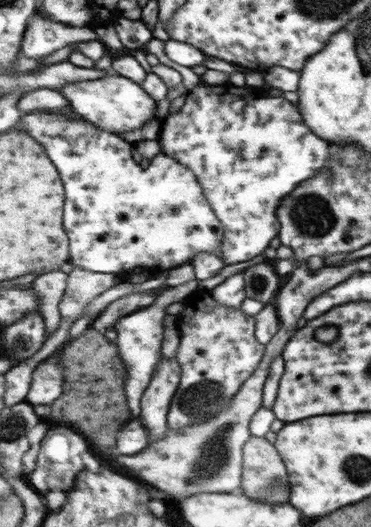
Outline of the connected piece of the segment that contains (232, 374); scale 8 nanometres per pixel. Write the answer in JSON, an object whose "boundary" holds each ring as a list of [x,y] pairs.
{"boundary":[[[199,290],[187,298],[187,310],[181,312],[178,320],[182,332],[178,360],[183,367],[183,380],[169,412],[173,430],[209,422],[225,412],[243,384],[258,371],[268,349],[259,342],[256,316],[245,314],[241,308],[219,304],[207,290]]]}

